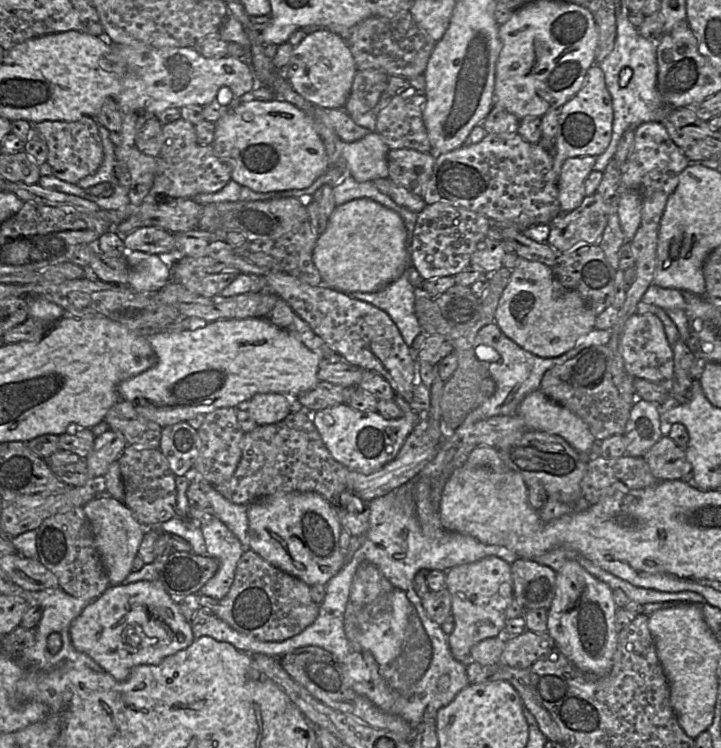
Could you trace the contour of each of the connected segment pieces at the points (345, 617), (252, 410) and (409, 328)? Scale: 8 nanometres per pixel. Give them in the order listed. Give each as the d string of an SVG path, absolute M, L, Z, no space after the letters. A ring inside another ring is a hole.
M594 328L589 333L580 336L572 349L553 358L538 357L502 334L494 348L499 359L485 361L484 364L489 371L490 378L495 382L495 392L469 413L454 432L447 433L435 458L415 477L367 503L369 509L368 531L361 537L351 536L349 547L345 552L345 563L340 571L326 583L325 597L319 604L318 616L311 625L286 640L267 642L236 631L212 614L204 624L192 627L194 638L209 636L217 641L228 642L247 654L262 653L274 657L284 656L303 646L319 646L335 657L342 668L348 686L356 693L368 698L381 710L402 717L413 728L416 728L423 719L436 719L438 710L452 702L470 682L466 670L467 663L459 662L453 657L448 635L441 629L441 625L429 618L423 608L422 599L414 590L413 579L416 573L422 569L447 572L456 566L477 562L487 557L498 557L510 565L519 559L517 554L503 546L487 545L472 536L445 530L439 516L444 486L453 471L465 464L469 454L479 446L478 437L473 434L473 424L493 416L517 415L521 401L531 392L540 389L542 377L547 370L563 364L584 348L608 344L611 334L611 329ZM442 675L450 677L450 686L445 691L438 688L438 680Z
M258 393L248 400L247 412L257 425L274 424L290 413L290 405L283 394Z
M401 275L397 280L377 292L344 293L352 298L368 302L385 311L397 326L404 342L410 347L415 337L423 329L415 314L415 296L420 290L415 289Z

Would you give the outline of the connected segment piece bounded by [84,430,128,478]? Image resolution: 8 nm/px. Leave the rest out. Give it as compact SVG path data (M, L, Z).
M107 430L94 440L93 447L84 459L87 465L90 478L103 477L109 466L118 459L128 443L120 431Z

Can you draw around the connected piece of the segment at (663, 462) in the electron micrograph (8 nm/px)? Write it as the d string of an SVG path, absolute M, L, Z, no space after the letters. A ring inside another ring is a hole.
M662 436L643 459L660 481L688 479L691 476L692 466L685 450L668 436Z

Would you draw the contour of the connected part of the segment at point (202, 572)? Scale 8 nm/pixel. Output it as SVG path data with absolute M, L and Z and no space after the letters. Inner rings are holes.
M174 551L164 563L159 580L178 603L188 595L199 594L218 569L217 559L189 552Z

